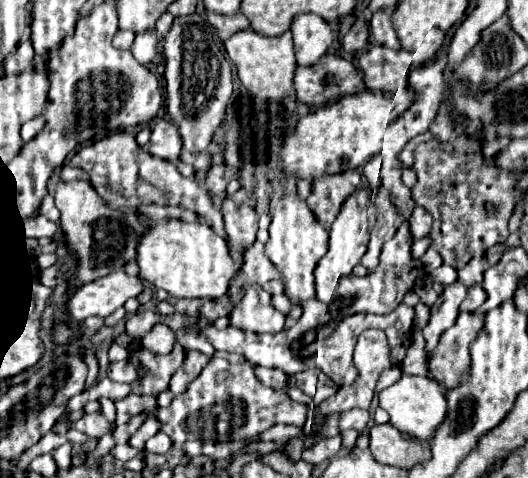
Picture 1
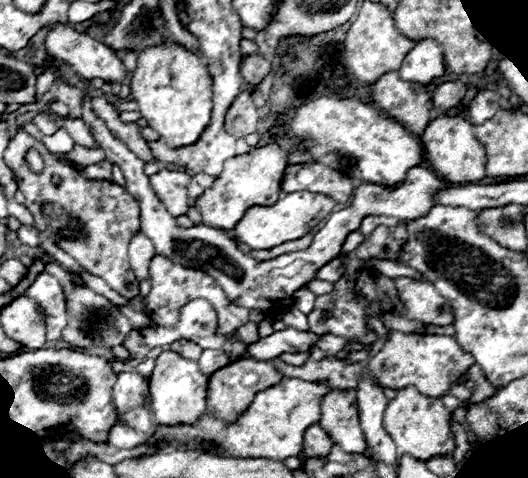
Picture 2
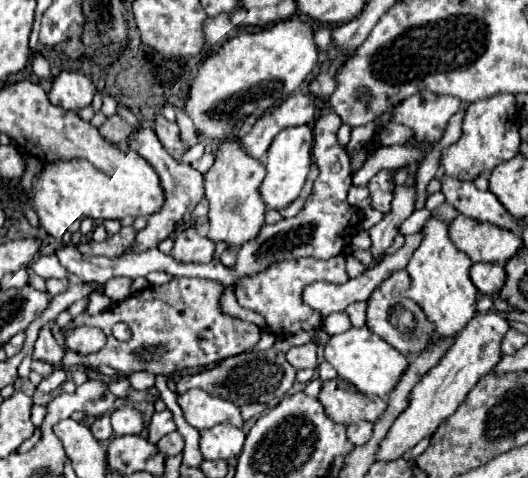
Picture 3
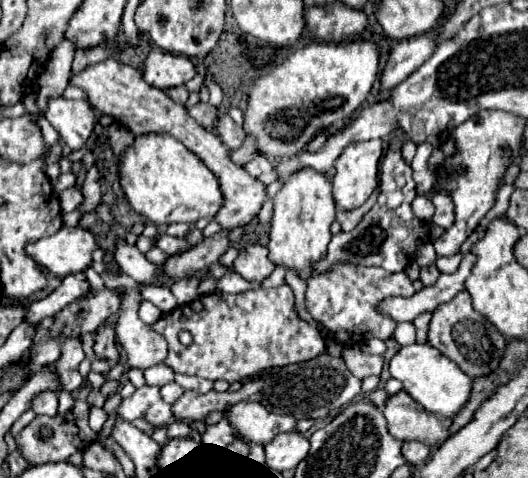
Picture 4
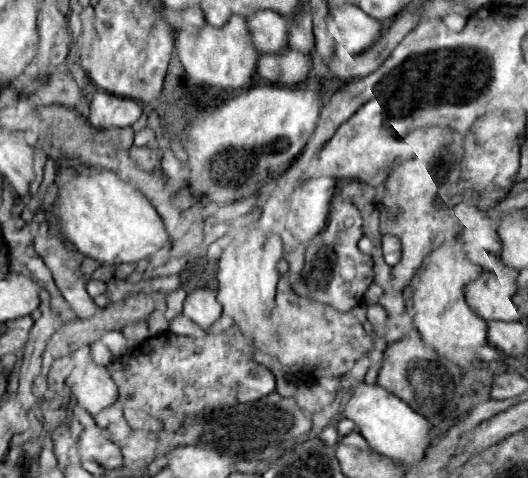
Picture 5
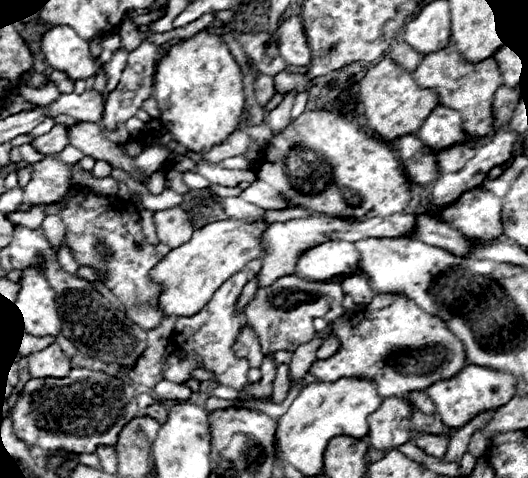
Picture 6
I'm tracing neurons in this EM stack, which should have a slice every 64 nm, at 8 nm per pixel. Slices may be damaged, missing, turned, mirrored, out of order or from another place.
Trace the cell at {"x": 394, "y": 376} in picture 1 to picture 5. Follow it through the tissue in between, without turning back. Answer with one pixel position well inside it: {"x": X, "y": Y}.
{"x": 362, "y": 367}

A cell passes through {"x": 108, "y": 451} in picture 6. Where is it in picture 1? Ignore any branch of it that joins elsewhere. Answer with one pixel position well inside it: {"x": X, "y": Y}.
{"x": 505, "y": 361}

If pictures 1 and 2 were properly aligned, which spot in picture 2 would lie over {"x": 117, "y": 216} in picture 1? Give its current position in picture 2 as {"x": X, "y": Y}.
{"x": 164, "y": 21}

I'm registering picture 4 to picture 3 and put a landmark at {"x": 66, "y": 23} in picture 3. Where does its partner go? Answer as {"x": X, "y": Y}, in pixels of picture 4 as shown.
{"x": 162, "y": 5}

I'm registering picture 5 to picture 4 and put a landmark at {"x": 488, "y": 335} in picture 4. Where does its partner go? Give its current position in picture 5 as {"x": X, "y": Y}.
{"x": 438, "y": 373}

